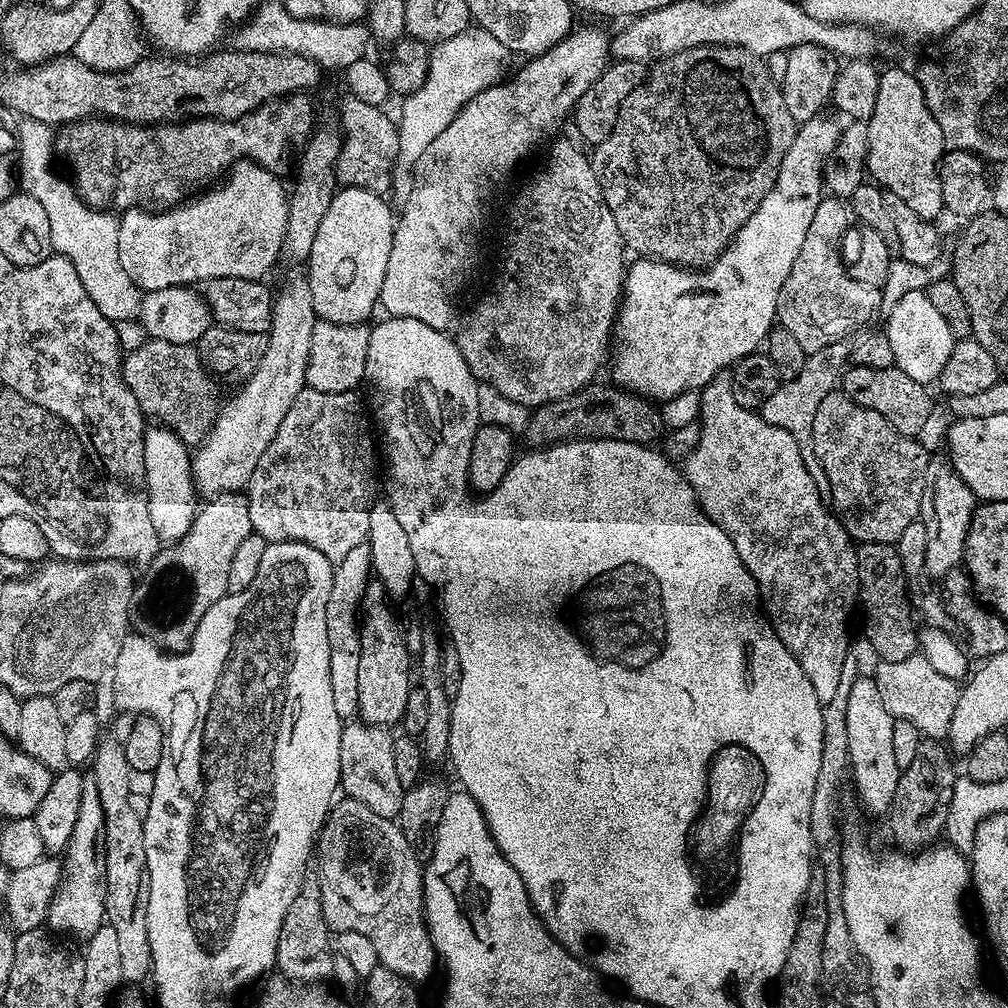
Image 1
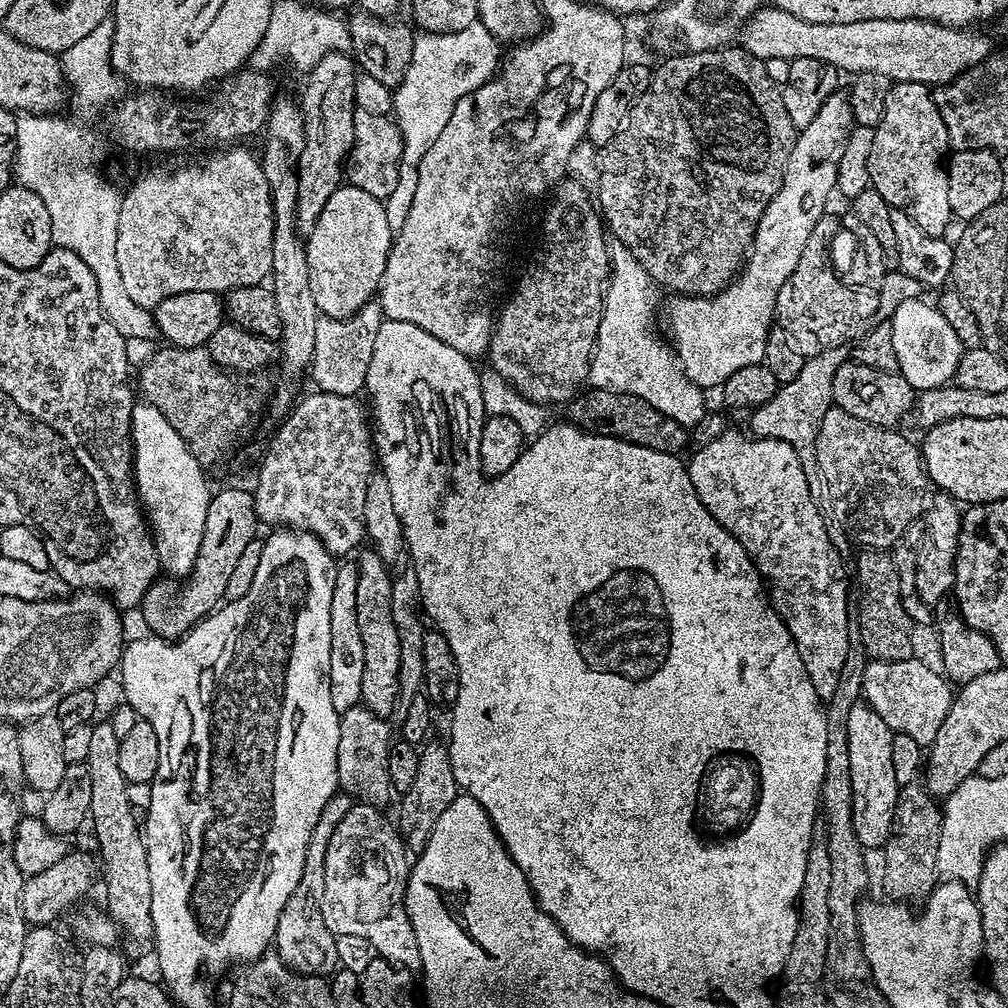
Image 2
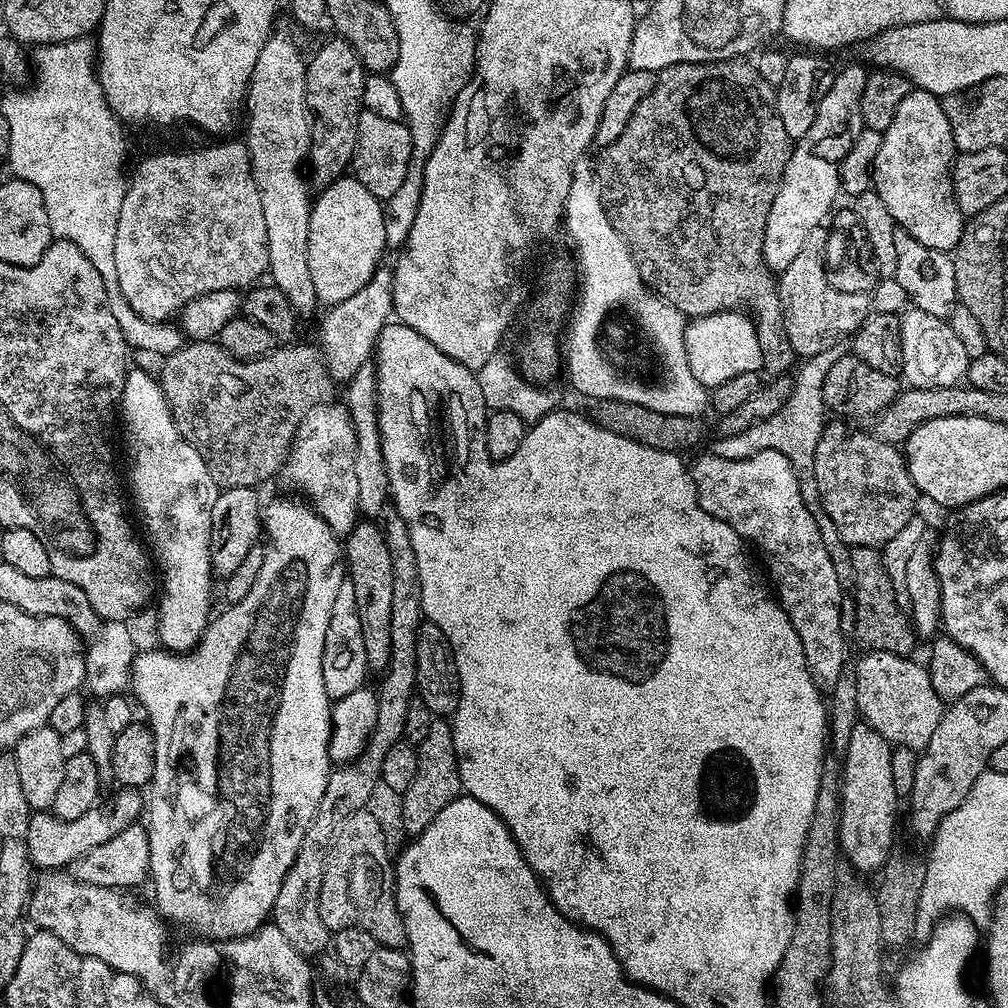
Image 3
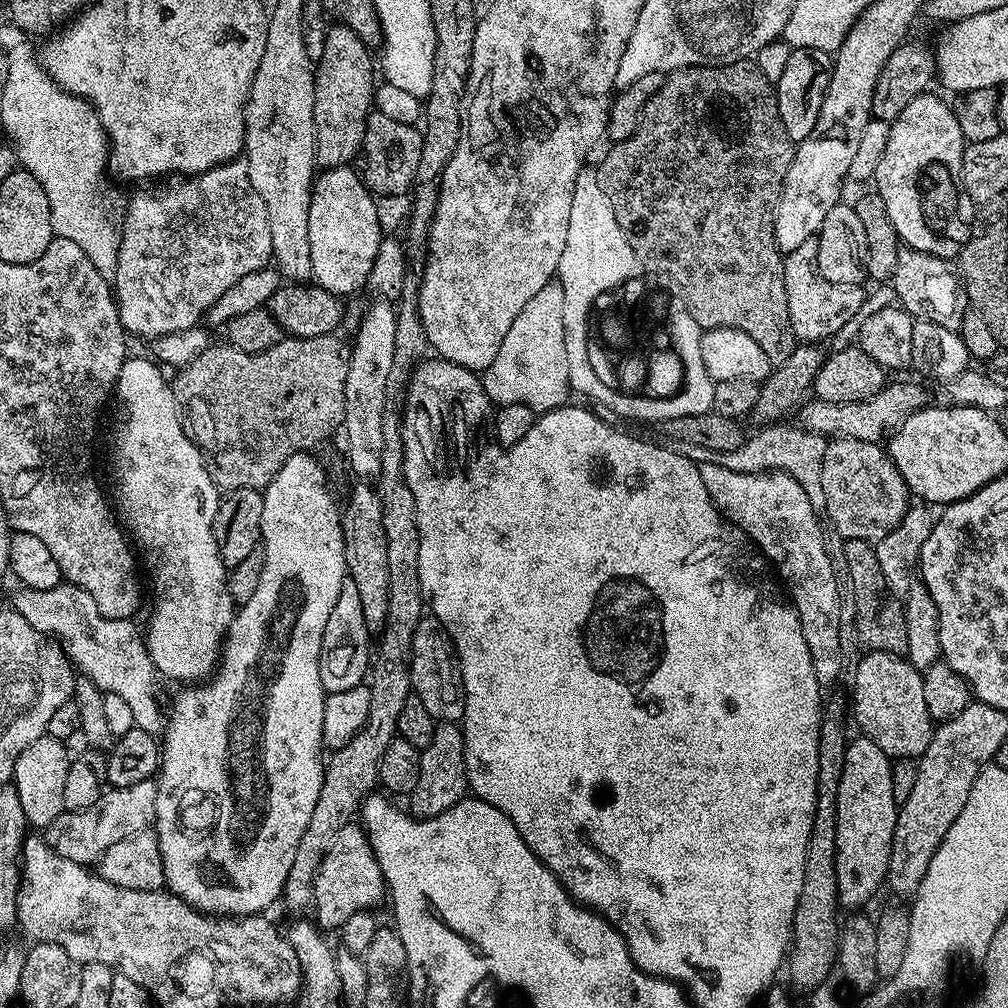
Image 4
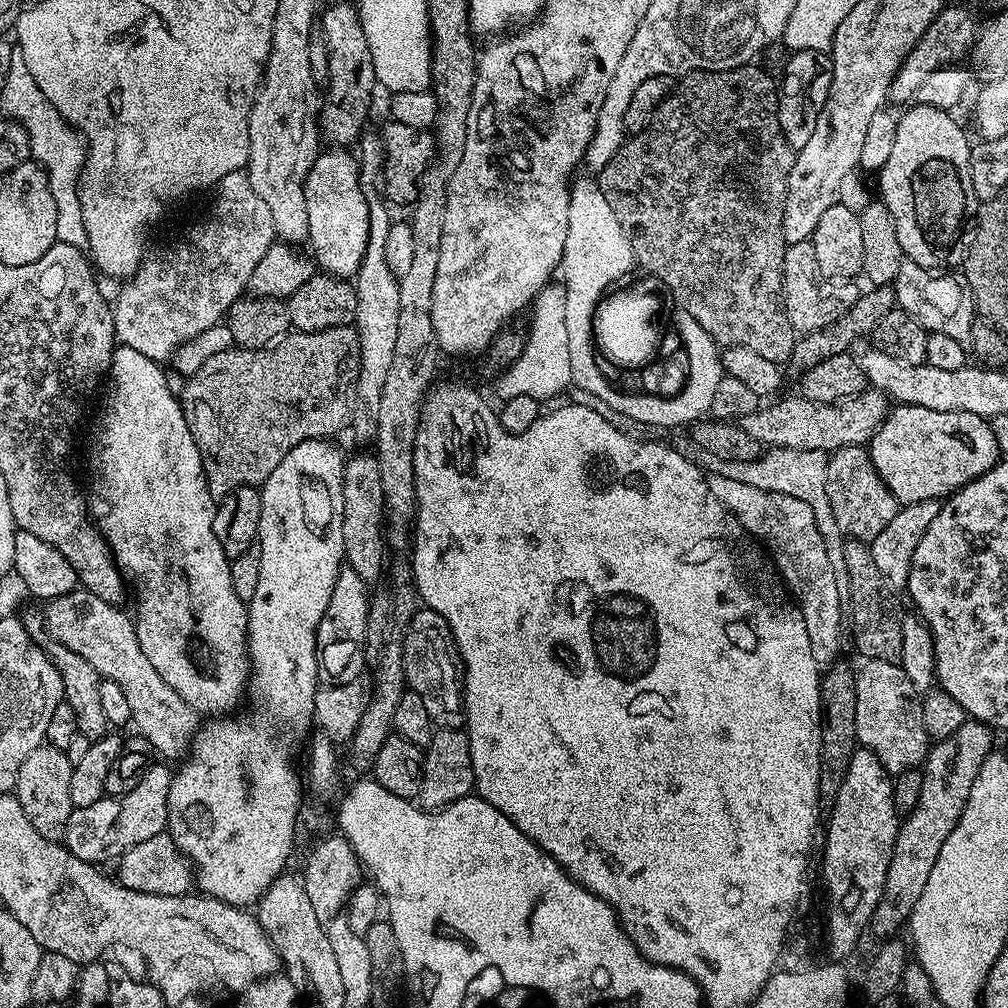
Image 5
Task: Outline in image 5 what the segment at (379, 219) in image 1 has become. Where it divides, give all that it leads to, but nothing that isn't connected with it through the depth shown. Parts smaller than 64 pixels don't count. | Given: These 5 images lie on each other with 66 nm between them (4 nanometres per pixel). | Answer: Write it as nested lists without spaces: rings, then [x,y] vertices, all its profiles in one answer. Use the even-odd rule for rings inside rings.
[[[329,147],[321,151],[316,161],[310,166],[310,174],[304,179],[306,190],[306,218],[308,219],[307,243],[312,244],[310,249],[315,263],[321,273],[341,278],[355,277],[360,268],[362,258],[366,254],[366,242],[370,234],[370,210],[364,197],[364,187],[360,185],[360,170],[355,155],[351,156],[348,148]]]

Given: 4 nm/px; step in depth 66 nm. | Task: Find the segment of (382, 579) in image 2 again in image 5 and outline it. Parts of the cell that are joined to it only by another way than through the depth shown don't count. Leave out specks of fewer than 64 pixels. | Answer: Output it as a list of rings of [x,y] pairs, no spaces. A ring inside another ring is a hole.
[[[371,451],[349,455],[344,462],[344,485],[342,486],[342,546],[347,567],[353,568],[364,583],[372,586],[386,572],[386,517],[382,474],[378,474],[378,462]]]

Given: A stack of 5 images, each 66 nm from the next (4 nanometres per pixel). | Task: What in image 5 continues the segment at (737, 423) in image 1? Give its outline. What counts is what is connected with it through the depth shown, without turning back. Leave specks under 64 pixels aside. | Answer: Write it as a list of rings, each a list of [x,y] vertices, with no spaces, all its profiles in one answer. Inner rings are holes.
[[[709,475],[708,485],[710,494],[722,502],[726,511],[733,512],[744,531],[762,545],[781,581],[800,605],[800,613],[806,622],[806,634],[810,634],[814,662],[821,666],[837,663],[842,656],[840,630],[846,618],[838,602],[834,570],[830,566],[830,558],[826,558],[826,546],[822,542],[818,522],[814,522],[814,510],[790,494],[758,490],[758,486],[746,486],[731,478]]]

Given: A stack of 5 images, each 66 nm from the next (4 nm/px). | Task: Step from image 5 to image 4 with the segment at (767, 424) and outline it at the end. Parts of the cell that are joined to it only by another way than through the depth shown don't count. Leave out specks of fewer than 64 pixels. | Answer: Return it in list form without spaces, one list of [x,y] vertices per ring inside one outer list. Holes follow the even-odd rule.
[[[888,382],[874,398],[862,402],[827,404],[815,398],[809,399],[799,409],[799,412],[801,411],[801,422],[799,421],[799,423],[802,425],[803,431],[816,432],[817,435],[825,438],[849,436],[850,438],[858,438],[862,442],[880,444],[895,434],[911,415],[925,408],[924,392],[918,385]]]

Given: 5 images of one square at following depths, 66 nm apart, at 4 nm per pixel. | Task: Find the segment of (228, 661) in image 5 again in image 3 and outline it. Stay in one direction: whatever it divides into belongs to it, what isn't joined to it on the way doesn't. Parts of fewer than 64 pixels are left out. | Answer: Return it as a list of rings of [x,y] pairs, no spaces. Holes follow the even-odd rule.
[[[136,367],[129,371],[124,378],[118,416],[122,424],[124,420],[128,452],[132,455],[132,500],[140,511],[143,535],[146,540],[148,535],[159,579],[164,579],[164,593],[160,596],[161,645],[177,654],[191,652],[213,615],[212,511],[221,489],[210,478],[202,454],[182,438],[153,373],[151,376]]]

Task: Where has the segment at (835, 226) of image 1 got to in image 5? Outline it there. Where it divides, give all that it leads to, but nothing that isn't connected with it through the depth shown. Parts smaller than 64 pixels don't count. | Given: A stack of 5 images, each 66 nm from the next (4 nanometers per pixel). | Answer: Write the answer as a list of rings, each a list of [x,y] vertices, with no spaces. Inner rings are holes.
[[[811,240],[794,242],[785,247],[782,262],[784,309],[797,334],[822,330],[842,318],[861,296],[861,289],[856,289],[856,286],[852,282],[830,281],[822,274],[822,270],[818,270],[818,258],[814,258]]]

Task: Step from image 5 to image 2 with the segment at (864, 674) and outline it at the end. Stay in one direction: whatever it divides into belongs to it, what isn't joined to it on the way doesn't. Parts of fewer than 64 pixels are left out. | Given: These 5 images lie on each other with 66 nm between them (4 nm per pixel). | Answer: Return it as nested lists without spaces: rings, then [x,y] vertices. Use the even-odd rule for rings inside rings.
[[[919,658],[898,662],[869,659],[865,666],[863,703],[872,707],[882,718],[882,722],[892,728],[893,733],[910,734],[910,738],[914,738],[914,742],[921,746],[931,746],[934,738],[938,738],[938,729],[942,722],[946,722],[946,714],[950,710],[954,695],[953,685],[937,669],[936,672],[930,665],[923,664]]]

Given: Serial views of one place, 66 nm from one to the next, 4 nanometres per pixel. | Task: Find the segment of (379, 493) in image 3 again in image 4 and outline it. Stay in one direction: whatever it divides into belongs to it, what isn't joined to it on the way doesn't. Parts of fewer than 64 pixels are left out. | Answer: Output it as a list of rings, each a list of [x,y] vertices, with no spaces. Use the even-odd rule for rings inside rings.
[[[380,298],[377,304],[372,304],[368,308],[368,313],[360,320],[360,329],[356,332],[356,342],[350,346],[350,359],[348,362],[348,369],[346,370],[346,410],[344,411],[344,422],[342,425],[342,433],[344,432],[344,452],[348,455],[348,464],[352,467],[352,472],[361,481],[368,482],[373,478],[379,477],[382,470],[382,418],[384,417],[384,411],[390,407],[390,397],[388,395],[388,383],[390,382],[390,370],[394,366],[394,330],[396,329],[396,309],[390,303],[387,304],[387,299]]]

